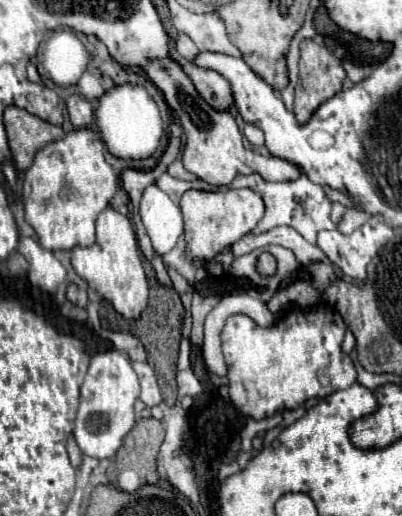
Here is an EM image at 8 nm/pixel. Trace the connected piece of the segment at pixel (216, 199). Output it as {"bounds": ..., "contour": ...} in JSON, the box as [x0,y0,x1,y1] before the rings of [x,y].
{"bounds":[181,188,265,260],"contour":[[[249,188],[223,190],[223,192],[197,192],[189,190],[181,198],[181,212],[185,222],[187,252],[193,260],[213,260],[223,248],[233,246],[241,236],[253,232],[265,214],[265,202],[259,192]]]}

